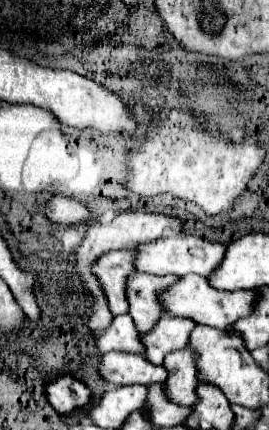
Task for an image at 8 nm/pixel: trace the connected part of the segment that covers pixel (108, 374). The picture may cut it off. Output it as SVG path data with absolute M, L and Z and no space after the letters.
M105 353L101 357L99 373L105 381L117 383L117 385L153 385L165 381L169 373L165 373L163 365L153 365L151 361L145 361L143 355L131 355L131 353Z

